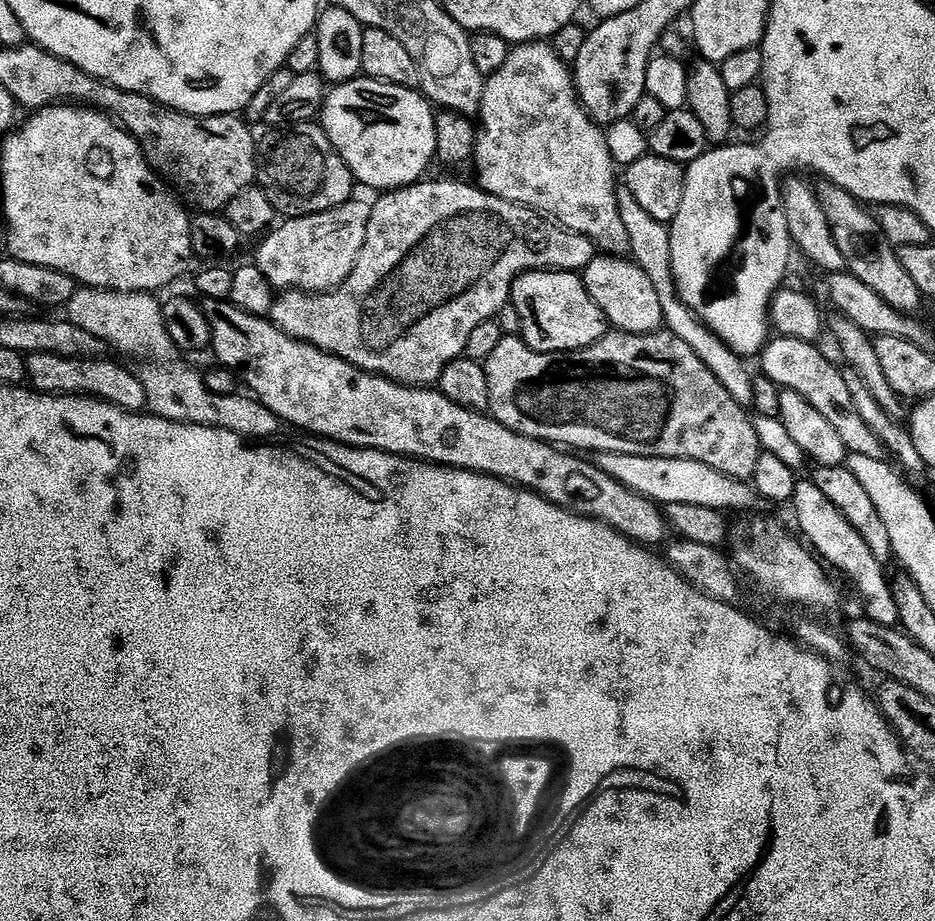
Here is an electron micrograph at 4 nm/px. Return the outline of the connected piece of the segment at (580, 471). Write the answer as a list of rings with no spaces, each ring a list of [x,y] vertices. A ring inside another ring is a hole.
[[[319,350],[312,353],[312,415],[310,423],[312,423],[312,432],[316,436],[324,436],[329,441],[337,444],[346,444],[350,448],[369,448],[378,452],[389,452],[395,456],[402,456],[409,460],[422,460],[430,464],[443,464],[445,468],[461,468],[464,472],[479,472],[482,476],[492,476],[496,480],[502,480],[506,484],[513,485],[518,488],[525,489],[536,495],[550,504],[556,504],[557,507],[564,509],[566,512],[574,512],[578,516],[586,516],[590,520],[597,520],[600,524],[604,524],[607,528],[612,528],[618,534],[622,534],[627,540],[631,540],[641,546],[650,546],[648,544],[660,544],[664,540],[664,532],[666,533],[666,522],[662,517],[661,511],[657,505],[645,496],[639,496],[636,492],[629,491],[628,488],[617,483],[616,480],[610,479],[594,467],[591,463],[584,464],[578,460],[577,455],[569,454],[567,451],[561,450],[559,447],[547,444],[545,440],[535,440],[529,436],[523,436],[521,432],[510,430],[506,426],[502,426],[491,415],[476,412],[471,407],[463,407],[448,400],[438,390],[433,390],[428,386],[409,387],[406,384],[397,384],[394,380],[387,380],[385,376],[373,376],[371,372],[363,372],[352,365],[345,363],[344,360],[339,360],[334,356],[328,355],[327,352]]]

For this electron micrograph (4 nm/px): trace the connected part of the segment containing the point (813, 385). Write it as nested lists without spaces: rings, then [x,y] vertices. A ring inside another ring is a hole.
[[[776,336],[767,342],[759,353],[763,374],[783,390],[796,393],[804,399],[812,412],[824,416],[837,431],[838,438],[858,455],[879,457],[882,445],[876,435],[862,422],[848,389],[848,380],[822,353],[815,343],[795,340],[793,337]]]

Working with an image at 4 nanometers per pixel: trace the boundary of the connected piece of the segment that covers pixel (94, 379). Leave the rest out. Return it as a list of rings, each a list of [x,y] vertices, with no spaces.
[[[33,352],[22,360],[23,375],[28,375],[27,383],[33,392],[59,394],[61,396],[91,396],[94,400],[102,400],[116,408],[129,412],[140,412],[145,407],[144,385],[136,380],[124,368],[110,364],[105,358],[62,358],[54,354]]]

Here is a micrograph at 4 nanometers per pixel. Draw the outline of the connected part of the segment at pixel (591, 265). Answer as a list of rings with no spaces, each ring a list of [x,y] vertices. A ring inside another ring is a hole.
[[[596,254],[582,269],[581,284],[605,321],[617,331],[640,335],[657,331],[664,322],[658,294],[650,279],[631,259],[611,254]],[[604,280],[634,280],[634,284],[604,284]]]

